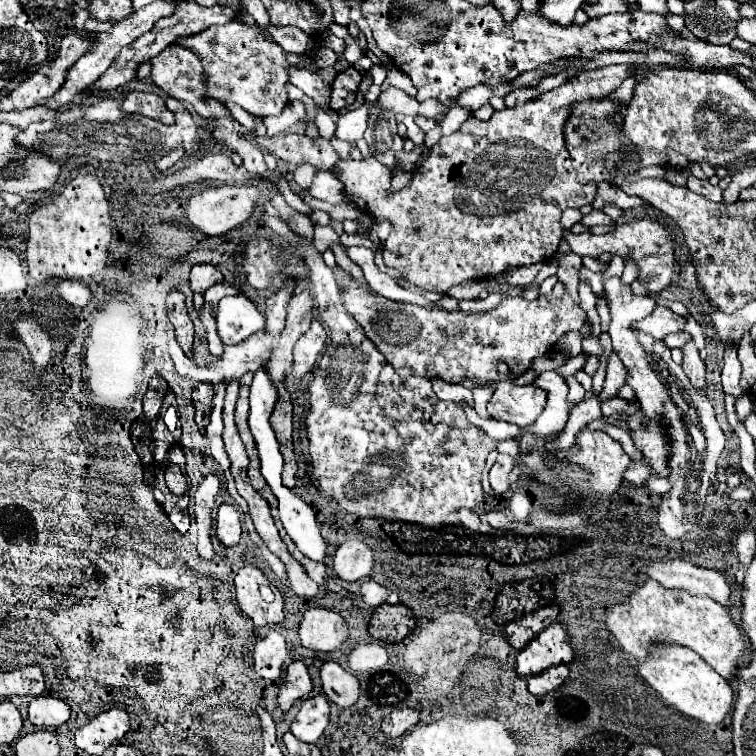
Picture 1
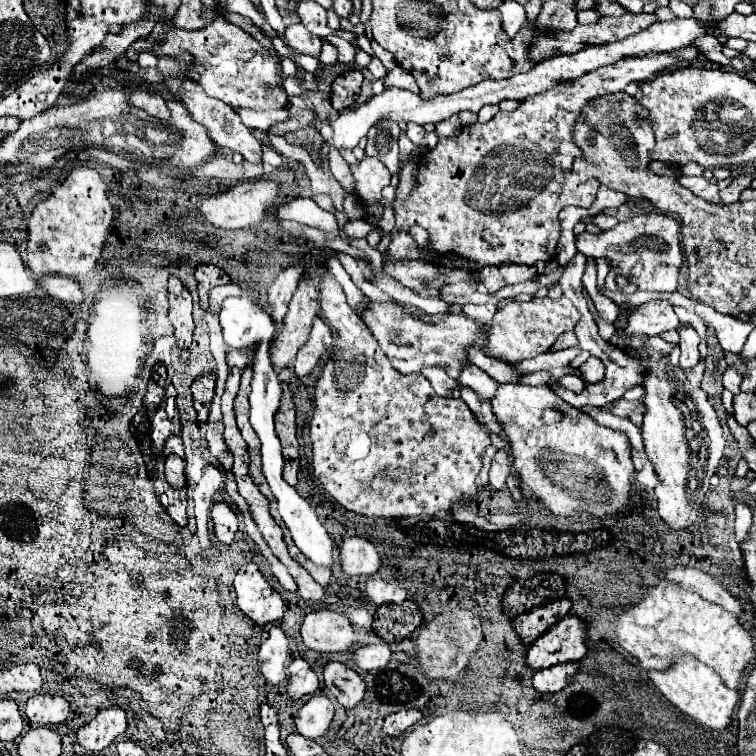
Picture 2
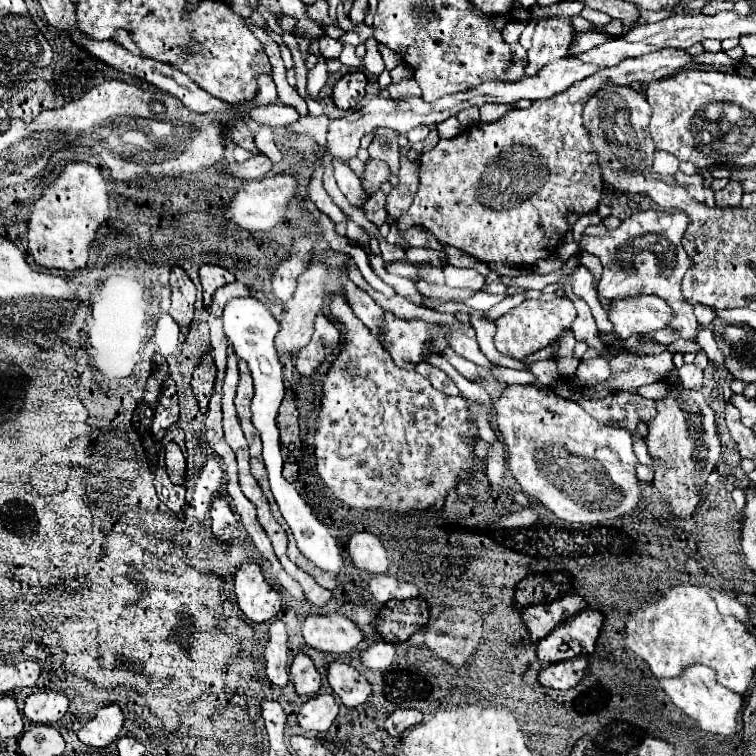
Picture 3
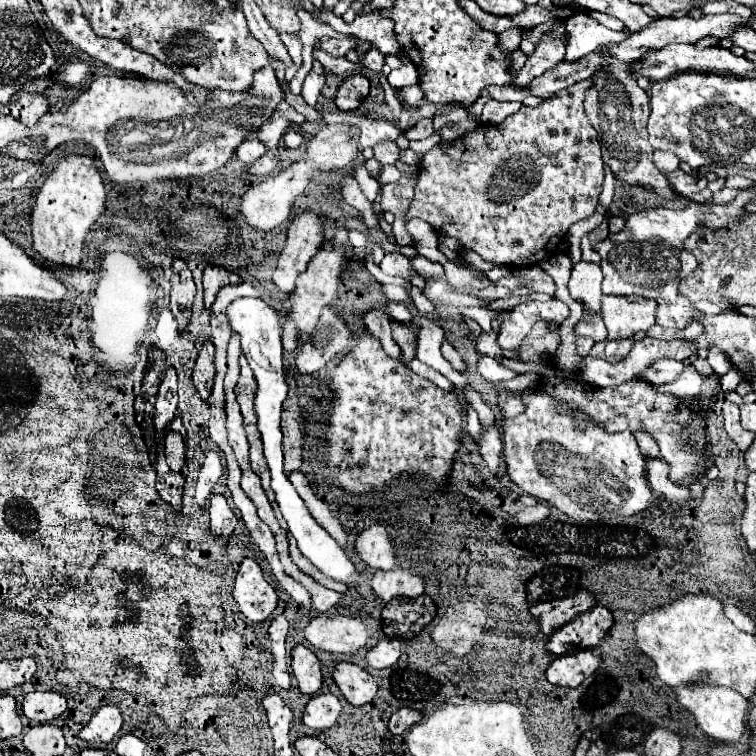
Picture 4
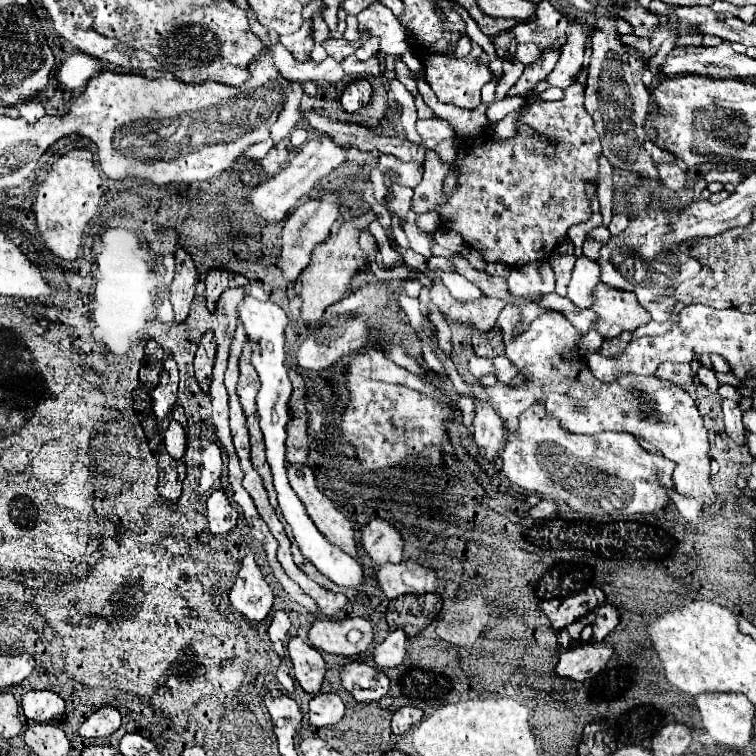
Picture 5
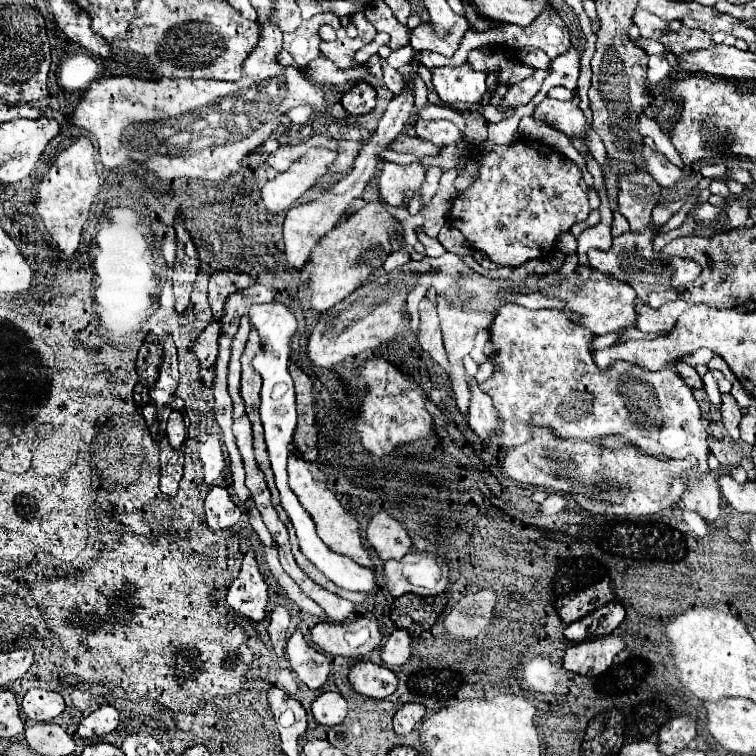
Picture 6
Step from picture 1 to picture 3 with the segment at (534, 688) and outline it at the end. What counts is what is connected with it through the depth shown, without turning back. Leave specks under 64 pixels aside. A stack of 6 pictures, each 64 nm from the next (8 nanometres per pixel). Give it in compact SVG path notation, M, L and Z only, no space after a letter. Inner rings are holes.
M584 656L576 660L564 660L560 664L548 664L546 668L540 670L538 674L538 684L544 688L554 688L554 690L568 690L574 688L582 676L584 668L588 666L588 660Z

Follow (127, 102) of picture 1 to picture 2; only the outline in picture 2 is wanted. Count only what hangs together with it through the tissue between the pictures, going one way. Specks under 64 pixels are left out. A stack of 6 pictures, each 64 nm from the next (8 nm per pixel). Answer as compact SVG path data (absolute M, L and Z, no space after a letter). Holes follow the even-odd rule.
M136 90L136 92L132 92L128 104L134 106L134 108L144 110L148 114L152 114L160 122L168 122L170 120L170 110L168 110L168 106L166 106L166 102L164 102L164 98L160 94Z

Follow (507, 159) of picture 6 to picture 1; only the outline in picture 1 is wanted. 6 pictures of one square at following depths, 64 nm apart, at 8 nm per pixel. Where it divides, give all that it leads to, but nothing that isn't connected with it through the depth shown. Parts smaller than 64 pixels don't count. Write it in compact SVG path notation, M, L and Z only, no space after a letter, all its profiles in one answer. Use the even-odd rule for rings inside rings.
M616 64L616 66L606 66L606 68L598 68L598 70L590 70L590 72L582 72L580 76L576 76L574 80L562 84L560 88L552 90L552 92L546 92L542 94L540 98L536 100L530 100L526 102L524 106L520 108L512 108L512 110L500 110L500 112L494 112L492 118L488 122L482 122L478 118L470 118L466 120L458 132L450 134L450 136L442 136L440 142L430 150L430 154L426 156L426 160L420 164L420 168L414 172L410 184L404 188L404 190L398 190L398 192L390 192L390 170L380 164L376 158L364 158L364 160L340 160L340 164L336 164L334 168L330 168L330 172L344 184L344 194L348 200L352 200L362 212L374 216L376 220L390 220L392 222L392 232L390 236L384 240L384 250L382 250L382 256L384 256L384 264L388 268L394 268L398 270L406 282L422 288L422 290L430 290L430 292L438 292L438 294L446 294L452 286L460 284L460 282L466 282L466 280L486 280L490 276L498 276L502 274L504 270L508 268L520 268L520 266L530 266L530 264L536 264L536 262L546 262L550 260L552 256L558 260L558 280L566 284L566 292L570 296L574 296L578 300L578 278L576 278L576 272L578 268L582 266L582 258L568 252L568 254L560 254L556 252L558 250L558 244L560 244L560 236L562 236L562 224L560 224L560 216L566 208L582 208L584 204L592 204L594 196L596 196L596 184L594 182L588 182L588 184L580 184L576 180L576 172L572 170L572 160L570 160L570 152L564 144L564 120L570 116L568 108L570 104L574 104L576 100L588 100L588 98L604 98L608 96L608 92L612 92L614 88L620 86L620 82L634 74L636 68L644 68L644 66L638 66L638 64Z

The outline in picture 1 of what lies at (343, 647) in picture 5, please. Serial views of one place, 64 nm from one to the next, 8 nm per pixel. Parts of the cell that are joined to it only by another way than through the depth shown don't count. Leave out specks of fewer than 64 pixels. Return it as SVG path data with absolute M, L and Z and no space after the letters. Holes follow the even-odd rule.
M310 608L304 612L298 634L304 648L314 652L332 652L346 640L348 626L344 618L332 610Z

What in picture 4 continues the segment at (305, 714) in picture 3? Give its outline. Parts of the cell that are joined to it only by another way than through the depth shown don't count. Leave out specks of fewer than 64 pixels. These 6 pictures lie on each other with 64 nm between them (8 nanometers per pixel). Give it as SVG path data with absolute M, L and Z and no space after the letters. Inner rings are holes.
M314 694L302 712L302 724L312 730L326 730L336 722L340 710L340 700L334 694Z

